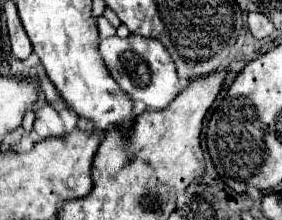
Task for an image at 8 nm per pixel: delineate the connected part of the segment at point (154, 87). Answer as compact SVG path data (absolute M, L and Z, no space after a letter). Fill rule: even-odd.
M114 35L114 37L100 39L98 51L114 81L120 85L124 93L128 93L132 101L138 99L150 109L164 109L174 101L174 97L182 89L174 69L174 61L170 53L166 53L166 47L160 41L142 35L128 35L126 39Z

